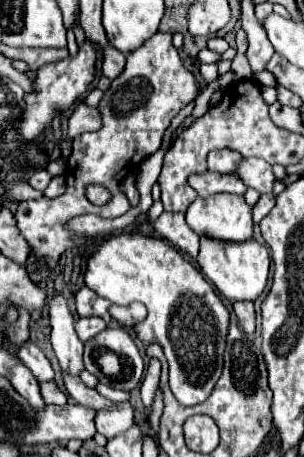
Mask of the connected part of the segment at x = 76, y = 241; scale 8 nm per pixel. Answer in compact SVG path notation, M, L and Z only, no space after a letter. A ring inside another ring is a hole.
M158 31L154 37L144 41L134 53L128 55L126 69L118 79L112 81L110 89L104 93L98 109L102 113L102 129L94 133L82 133L74 139L74 149L66 167L66 193L56 199L36 199L22 201L16 211L18 229L30 243L38 267L30 273L34 285L42 285L52 269L56 267L60 255L68 247L78 247L86 239L74 237L66 229L66 221L76 215L96 213L100 217L120 217L130 209L126 195L120 189L120 181L138 169L138 165L156 153L162 145L162 137L170 127L170 121L180 113L182 107L194 103L200 95L196 77L182 65L178 49L172 45L172 33ZM98 183L112 191L112 201L108 205L92 205L86 199L86 185Z

